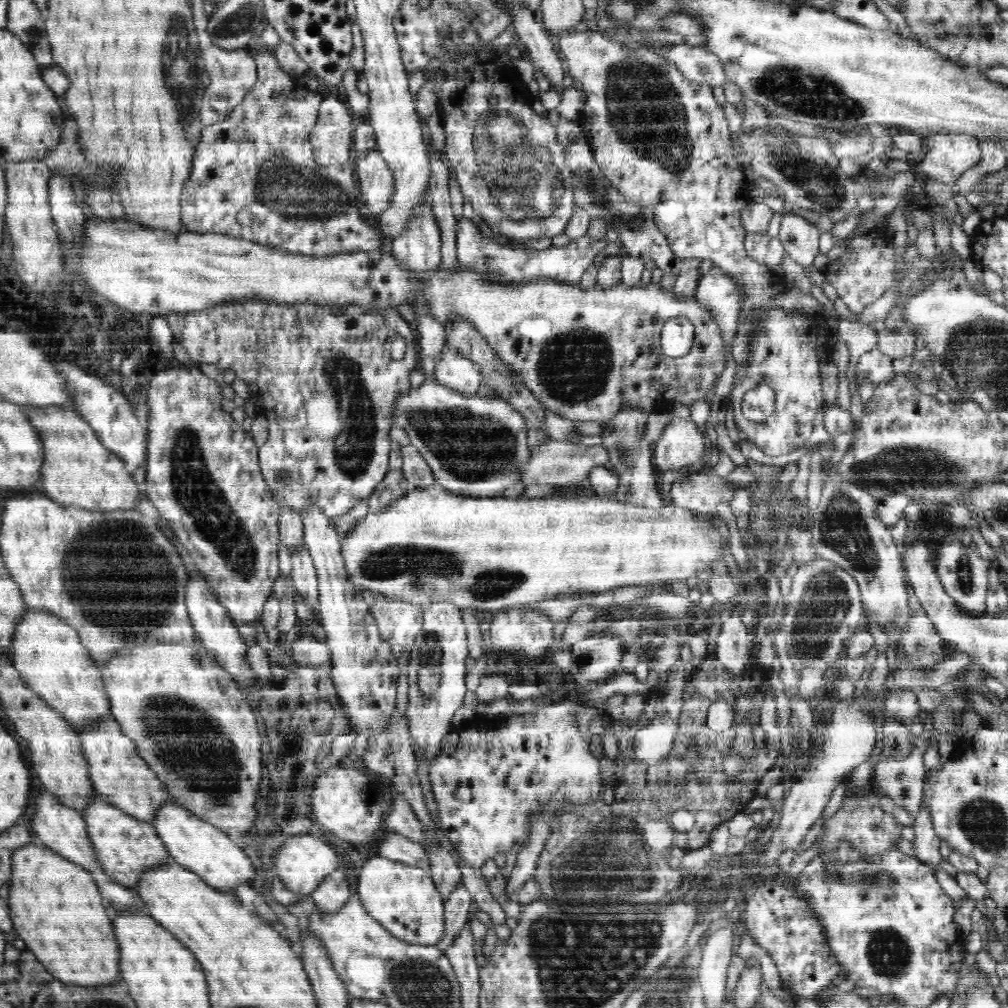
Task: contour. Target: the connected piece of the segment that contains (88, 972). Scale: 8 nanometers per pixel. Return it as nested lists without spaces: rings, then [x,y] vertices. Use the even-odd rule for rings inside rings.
[[[27,844],[15,852],[12,860],[12,880],[8,906],[12,912],[12,924],[16,936],[26,942],[34,956],[44,964],[52,976],[66,984],[80,986],[104,986],[118,980],[118,942],[114,940],[112,917],[108,905],[101,897],[98,885],[88,869],[59,856],[48,847]]]

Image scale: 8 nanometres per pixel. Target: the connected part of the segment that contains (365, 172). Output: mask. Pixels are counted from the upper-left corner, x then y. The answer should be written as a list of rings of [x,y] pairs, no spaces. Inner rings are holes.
[[[378,148],[356,160],[357,183],[366,215],[378,218],[392,204],[394,194],[394,173]]]

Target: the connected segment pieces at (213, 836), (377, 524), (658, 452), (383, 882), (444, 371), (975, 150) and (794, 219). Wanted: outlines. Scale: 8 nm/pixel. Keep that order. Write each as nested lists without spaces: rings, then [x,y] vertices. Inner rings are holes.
[[[173,800],[159,808],[151,825],[175,862],[197,874],[210,887],[230,895],[236,890],[236,884],[246,884],[250,878],[254,878],[254,866],[240,846],[242,842],[236,842],[227,833],[198,818]]]
[[[432,484],[432,486],[416,489],[414,492],[408,491],[404,496],[384,504],[382,508],[366,514],[360,524],[346,536],[344,544],[340,546],[340,556],[344,556],[345,574],[350,574],[353,586],[372,590],[372,593],[384,595],[388,599],[394,599],[413,605],[428,608],[432,602],[452,602],[458,608],[478,608],[478,610],[500,610],[504,606],[512,604],[526,604],[526,602],[540,602],[558,596],[572,595],[574,593],[603,593],[607,590],[622,588],[622,586],[638,586],[647,584],[666,584],[674,580],[686,580],[703,570],[709,571],[712,562],[722,560],[728,556],[728,545],[722,542],[722,538],[714,524],[706,518],[706,515],[695,513],[694,511],[676,506],[675,503],[662,506],[659,509],[634,506],[632,504],[622,504],[615,498],[594,496],[593,498],[568,498],[564,500],[540,500],[530,498],[530,500],[520,500],[520,498],[470,498],[470,496],[458,495],[446,490],[442,485]]]
[[[674,417],[664,427],[663,435],[654,446],[654,466],[663,473],[668,470],[680,470],[696,462],[703,463],[702,454],[707,444],[700,429],[688,418]]]
[[[375,855],[362,865],[356,894],[372,918],[408,944],[437,945],[446,934],[444,900],[427,870]]]
[[[444,344],[440,360],[436,360],[434,377],[442,386],[462,392],[464,396],[474,396],[483,383],[481,366],[472,362],[462,352],[451,345]]]
[[[934,133],[925,138],[925,143],[926,157],[920,169],[916,170],[917,180],[922,174],[936,183],[954,185],[982,160],[980,145],[974,136]]]
[[[794,213],[782,215],[779,228],[779,241],[784,250],[804,268],[810,271],[818,252],[818,240],[821,233],[816,226],[808,224]]]

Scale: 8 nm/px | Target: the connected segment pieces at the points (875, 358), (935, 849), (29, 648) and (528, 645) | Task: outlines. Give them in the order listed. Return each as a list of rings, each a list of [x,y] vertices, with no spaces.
[[[878,347],[870,350],[870,352],[864,352],[864,354],[858,358],[855,367],[856,384],[859,383],[860,379],[866,377],[866,379],[870,379],[872,383],[878,385],[883,381],[892,379],[893,376],[892,359],[882,354]]]
[[[923,800],[920,812],[916,814],[916,818],[910,824],[914,827],[914,840],[911,843],[915,857],[922,864],[931,864],[931,866],[938,868],[940,862],[942,862],[942,855],[939,851],[940,839],[934,832],[930,813],[927,811],[925,804],[923,804]]]
[[[28,608],[23,618],[23,623],[16,628],[10,657],[24,685],[60,713],[77,732],[111,716],[111,701],[104,690],[99,663],[88,655],[78,632],[48,611]]]
[[[508,612],[508,614],[498,614],[492,622],[490,628],[490,636],[492,636],[492,644],[500,646],[504,650],[512,650],[512,652],[524,652],[528,656],[540,656],[544,652],[548,652],[550,646],[554,646],[554,638],[552,638],[552,622],[544,616],[536,616],[532,612],[526,612],[524,616],[520,612]]]

